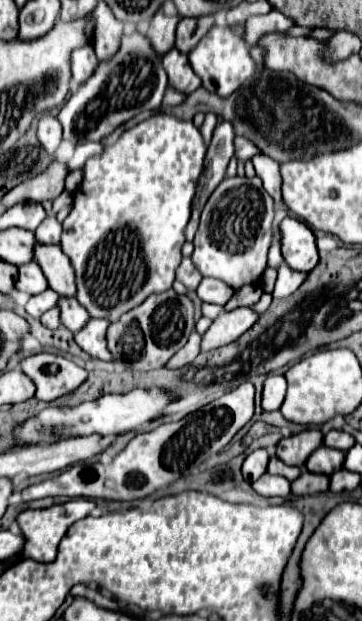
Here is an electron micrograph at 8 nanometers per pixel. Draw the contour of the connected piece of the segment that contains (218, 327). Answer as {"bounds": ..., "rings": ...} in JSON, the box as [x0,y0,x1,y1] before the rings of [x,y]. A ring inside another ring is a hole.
{"bounds":[201,307,257,351],"rings":[[[239,307],[229,313],[221,313],[201,339],[201,351],[213,351],[239,339],[255,321],[257,313],[251,307]]]}

